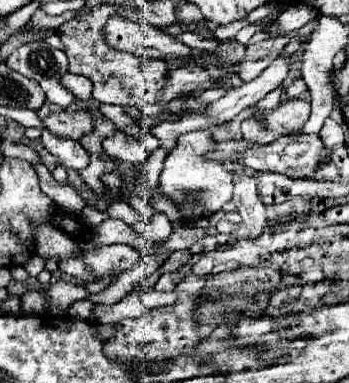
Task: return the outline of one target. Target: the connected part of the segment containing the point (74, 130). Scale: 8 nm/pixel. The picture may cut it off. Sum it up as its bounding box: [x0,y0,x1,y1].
[43,111,93,141]

